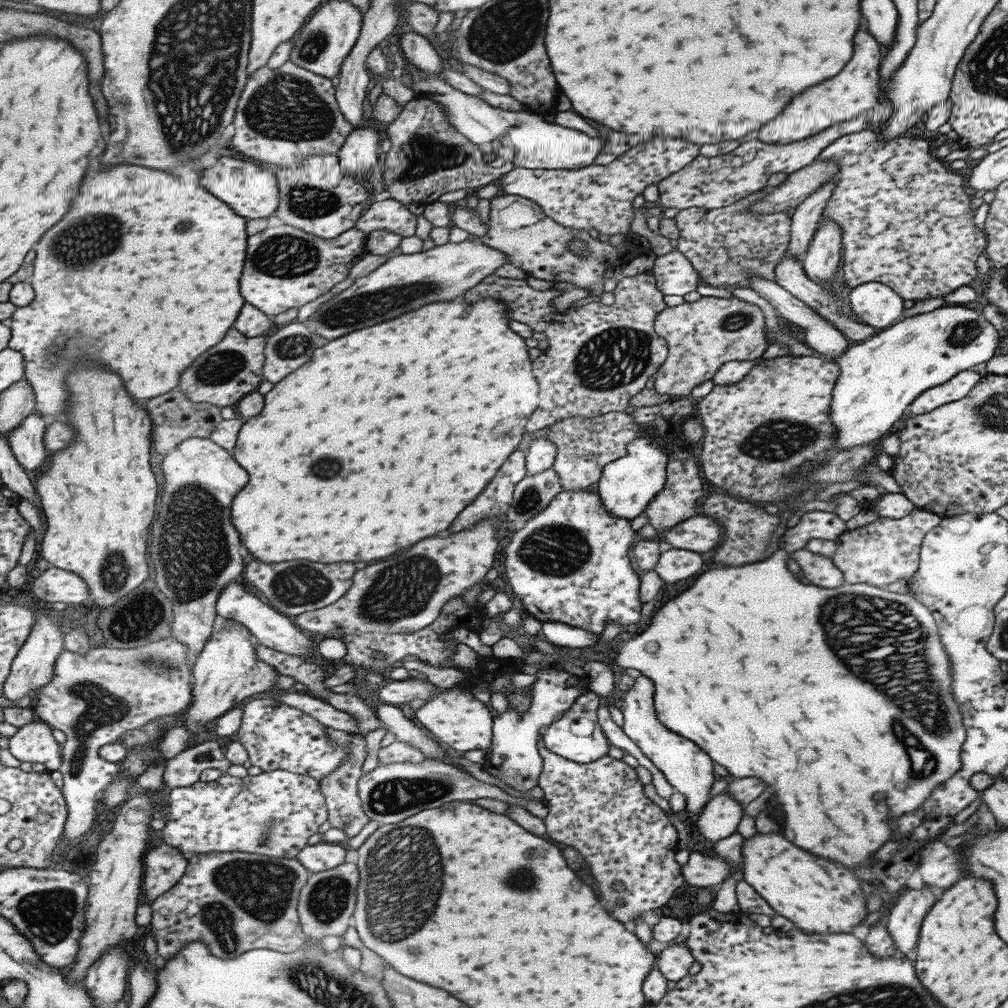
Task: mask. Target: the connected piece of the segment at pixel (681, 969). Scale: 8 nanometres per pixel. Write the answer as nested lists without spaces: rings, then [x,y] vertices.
[[[669,944],[654,959],[654,966],[663,974],[670,985],[677,983],[687,975],[687,968],[693,964],[694,957],[685,944]]]

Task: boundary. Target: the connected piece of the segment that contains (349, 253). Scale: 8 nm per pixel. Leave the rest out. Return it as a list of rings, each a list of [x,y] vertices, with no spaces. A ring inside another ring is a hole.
[[[285,224],[265,228],[247,238],[239,292],[247,304],[268,317],[289,308],[299,308],[348,277],[350,268],[367,253],[366,236],[354,226],[332,239],[312,236]]]

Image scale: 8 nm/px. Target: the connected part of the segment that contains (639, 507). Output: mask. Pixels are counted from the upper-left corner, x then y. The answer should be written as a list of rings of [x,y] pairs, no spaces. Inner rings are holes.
[[[636,437],[625,446],[625,456],[610,461],[597,481],[597,496],[607,512],[625,520],[639,516],[655,494],[663,488],[666,476],[666,452],[649,438]]]

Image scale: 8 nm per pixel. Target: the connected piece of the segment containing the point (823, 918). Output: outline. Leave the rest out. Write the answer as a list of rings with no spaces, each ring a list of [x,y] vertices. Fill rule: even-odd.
[[[753,834],[742,842],[742,882],[745,882],[779,916],[789,918],[807,932],[851,932],[867,916],[866,897],[853,874],[835,862],[811,856],[779,834]]]

